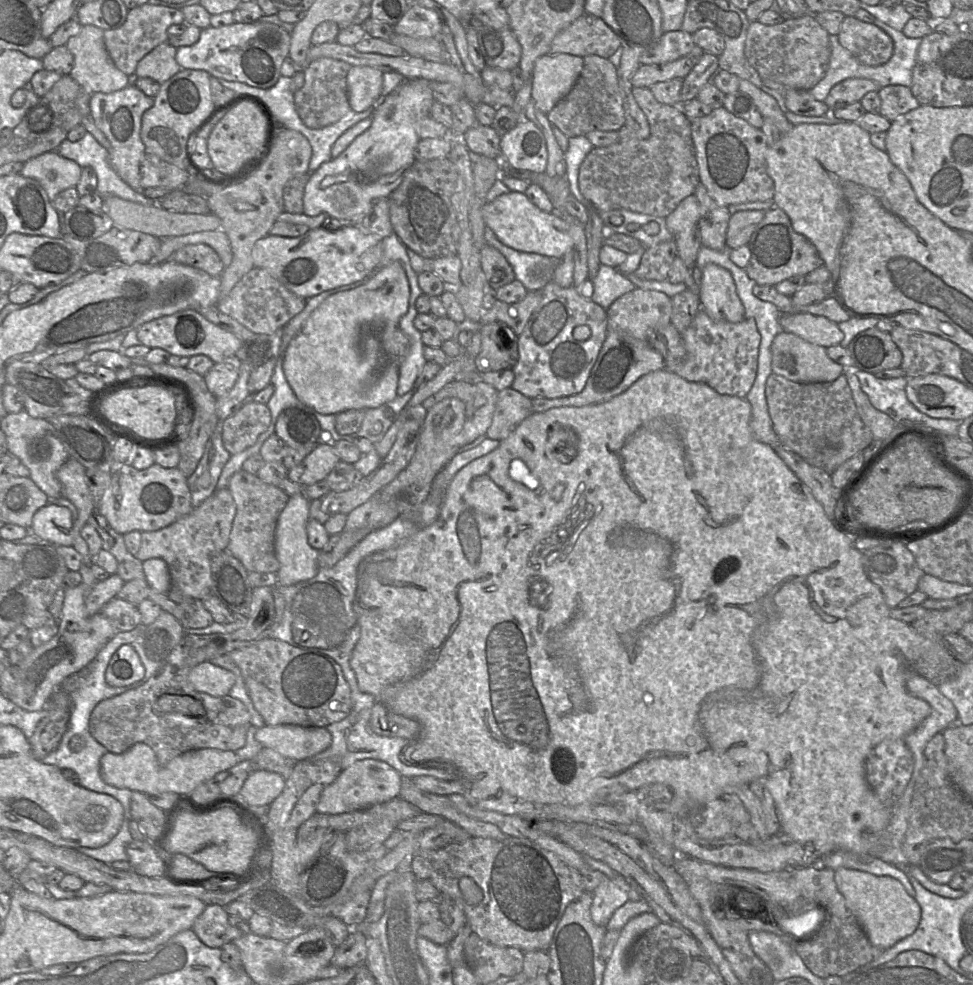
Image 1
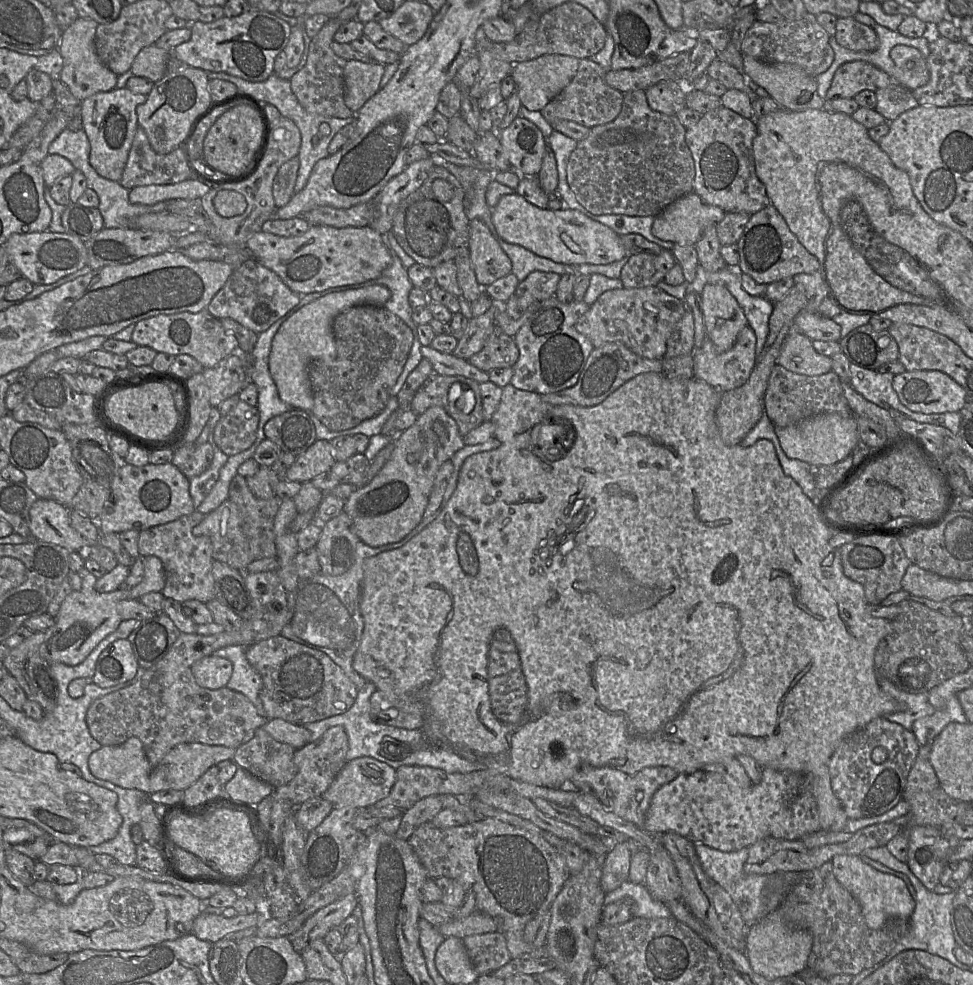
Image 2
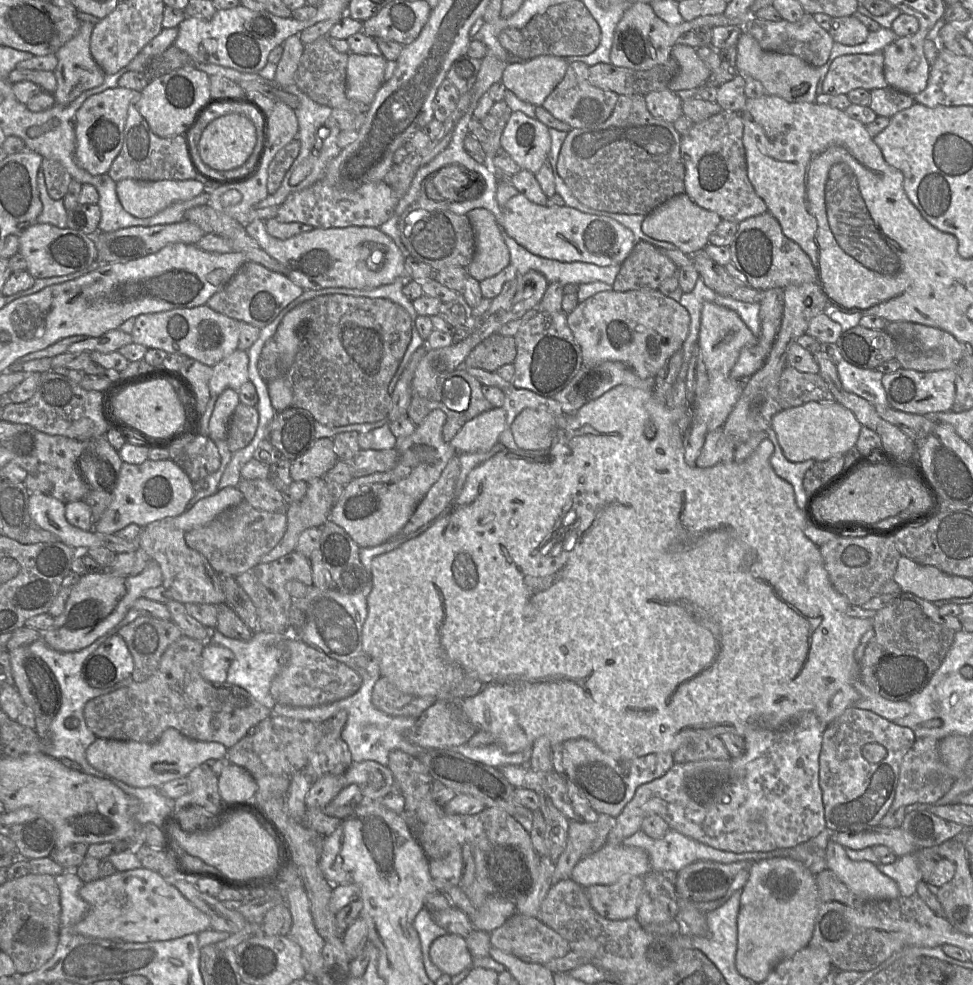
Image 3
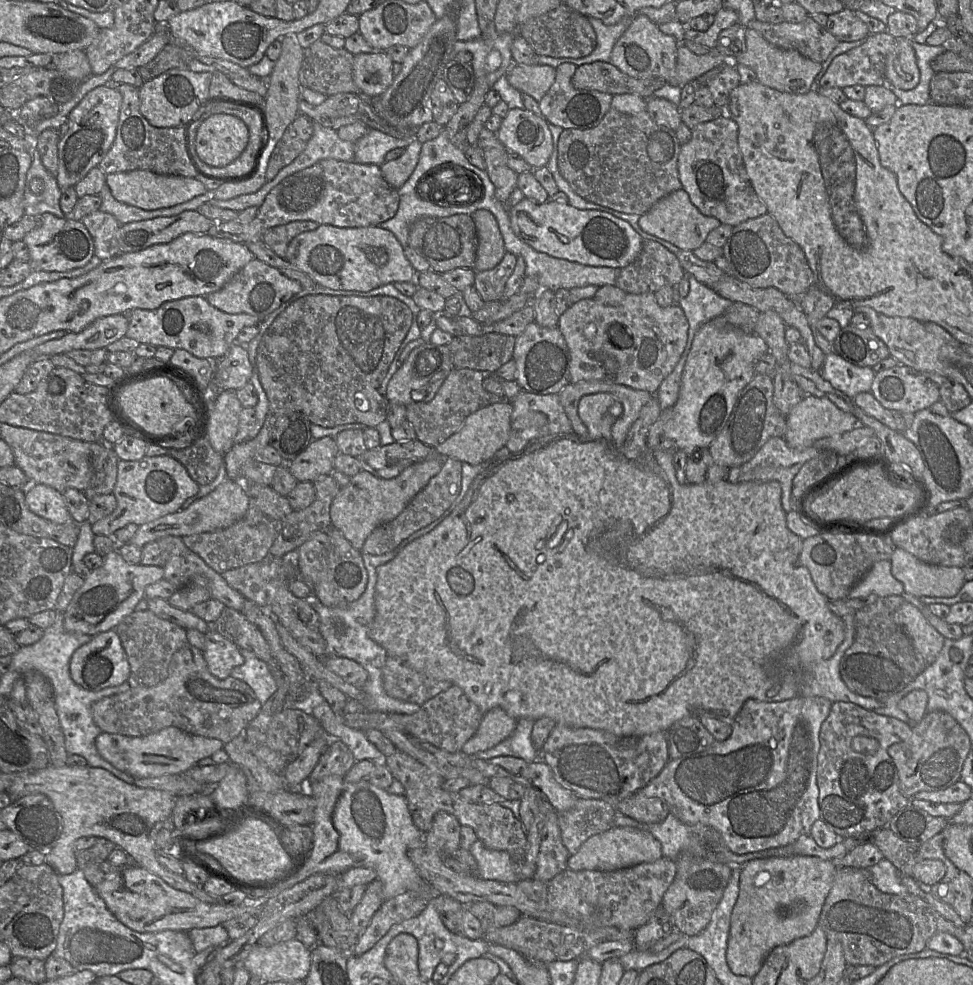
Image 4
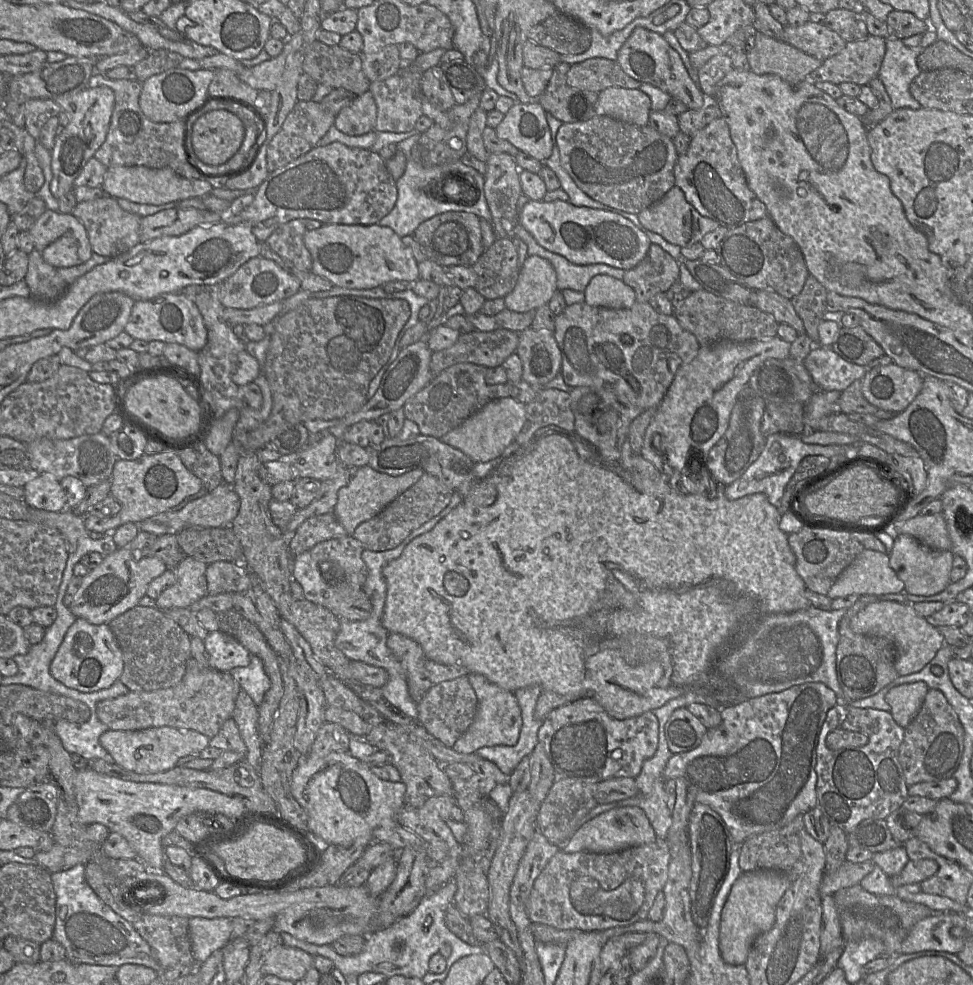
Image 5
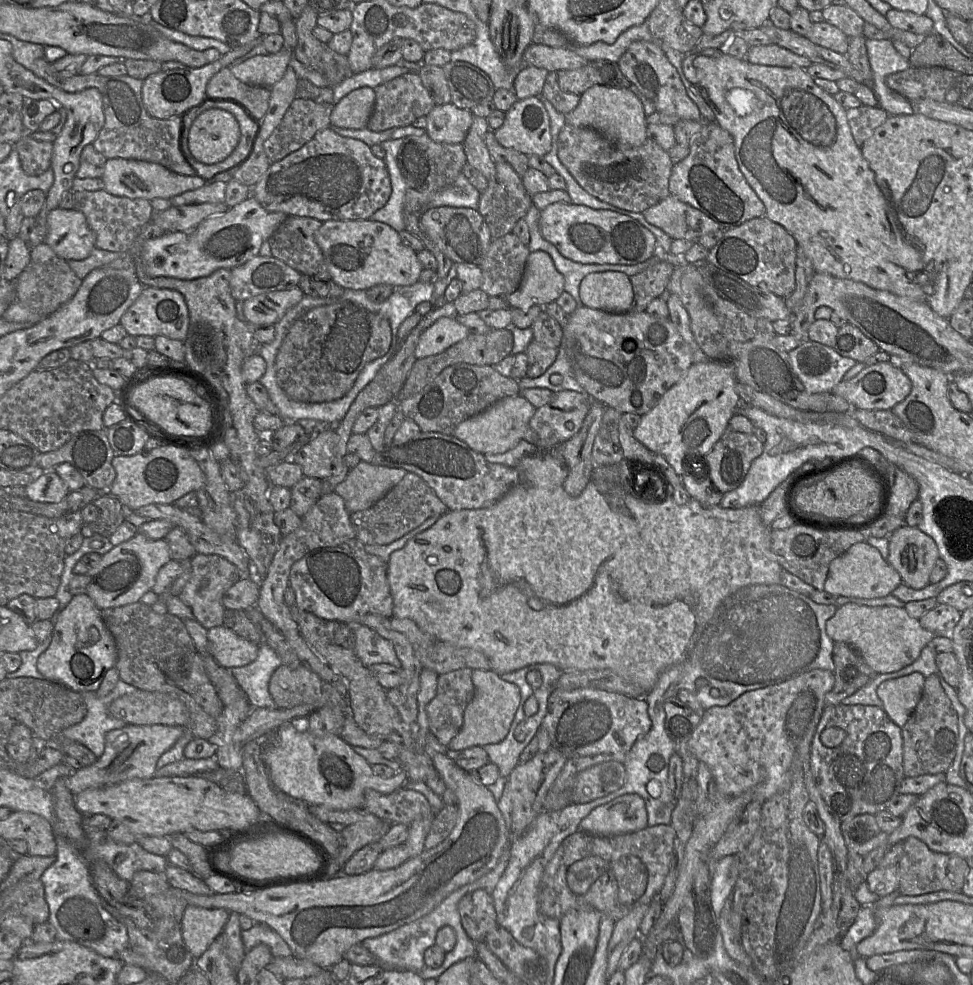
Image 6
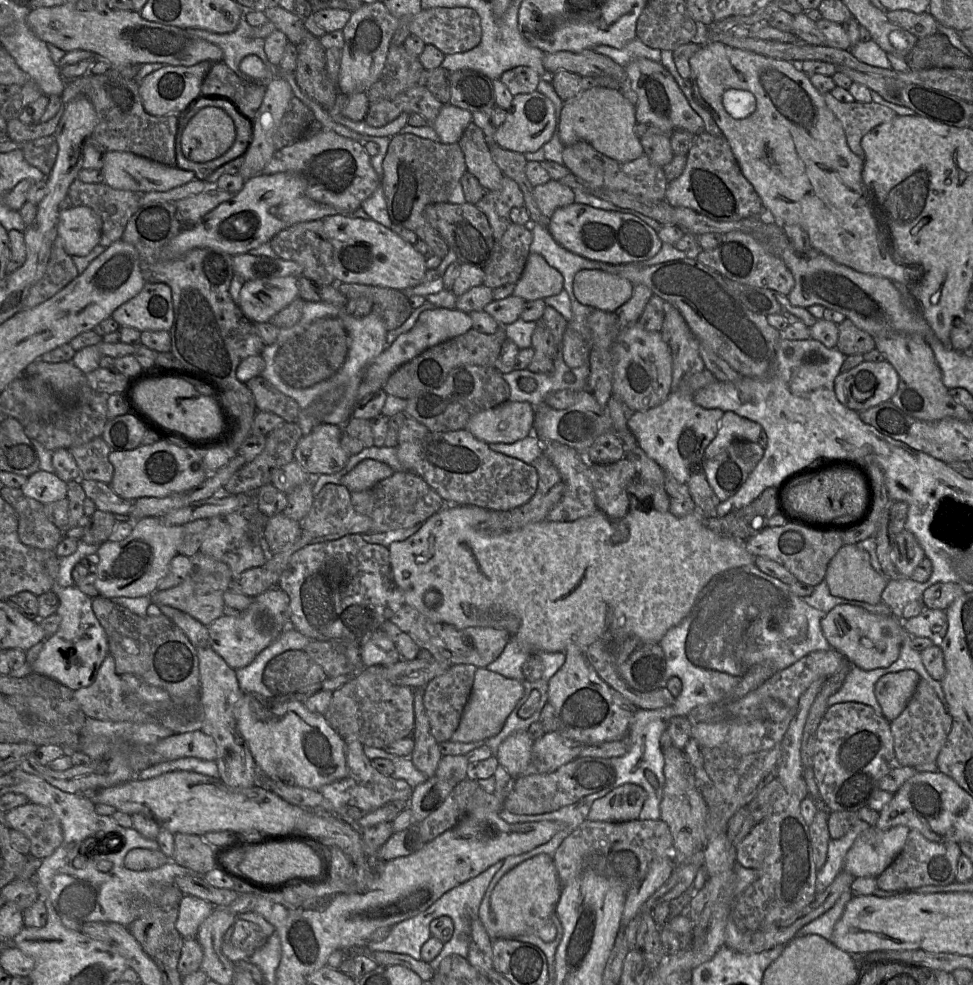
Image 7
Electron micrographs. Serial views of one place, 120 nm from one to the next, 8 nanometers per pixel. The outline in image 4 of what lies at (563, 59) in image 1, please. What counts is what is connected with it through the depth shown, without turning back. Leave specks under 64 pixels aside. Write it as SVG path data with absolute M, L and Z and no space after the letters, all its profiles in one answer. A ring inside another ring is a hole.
M513 64L506 73L508 83L539 102L555 81L556 68L549 65Z

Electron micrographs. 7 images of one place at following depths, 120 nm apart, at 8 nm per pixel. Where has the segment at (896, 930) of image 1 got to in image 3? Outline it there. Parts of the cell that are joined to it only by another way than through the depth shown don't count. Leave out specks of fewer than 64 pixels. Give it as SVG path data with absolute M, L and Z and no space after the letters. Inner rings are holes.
M829 840L826 846L826 864L862 899L886 900L901 896L896 882L880 872L875 864L850 859L846 847L833 840Z

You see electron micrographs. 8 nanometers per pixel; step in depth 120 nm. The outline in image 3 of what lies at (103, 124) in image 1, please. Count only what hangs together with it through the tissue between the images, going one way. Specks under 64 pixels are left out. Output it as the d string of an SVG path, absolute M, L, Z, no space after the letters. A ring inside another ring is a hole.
M117 86L94 94L82 103L74 116L75 161L80 168L91 175L107 174L122 147L128 107L139 97L140 92Z

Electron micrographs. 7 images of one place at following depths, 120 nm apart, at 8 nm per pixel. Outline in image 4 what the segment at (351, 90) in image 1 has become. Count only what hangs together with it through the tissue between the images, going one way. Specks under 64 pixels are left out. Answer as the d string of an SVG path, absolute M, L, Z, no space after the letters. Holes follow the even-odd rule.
M385 51L359 53L354 56L353 80L364 94L381 95L394 80L393 61Z

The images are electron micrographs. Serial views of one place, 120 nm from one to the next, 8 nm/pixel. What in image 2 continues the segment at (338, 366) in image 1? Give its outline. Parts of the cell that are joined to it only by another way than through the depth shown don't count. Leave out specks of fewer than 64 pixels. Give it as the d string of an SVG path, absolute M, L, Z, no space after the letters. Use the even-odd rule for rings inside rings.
M368 285L358 289L335 292L318 298L297 310L275 334L269 355L269 371L280 398L296 409L312 411L314 398L308 366L315 359L334 359L336 342L333 321L343 311L361 305L384 306L391 292L384 285Z

